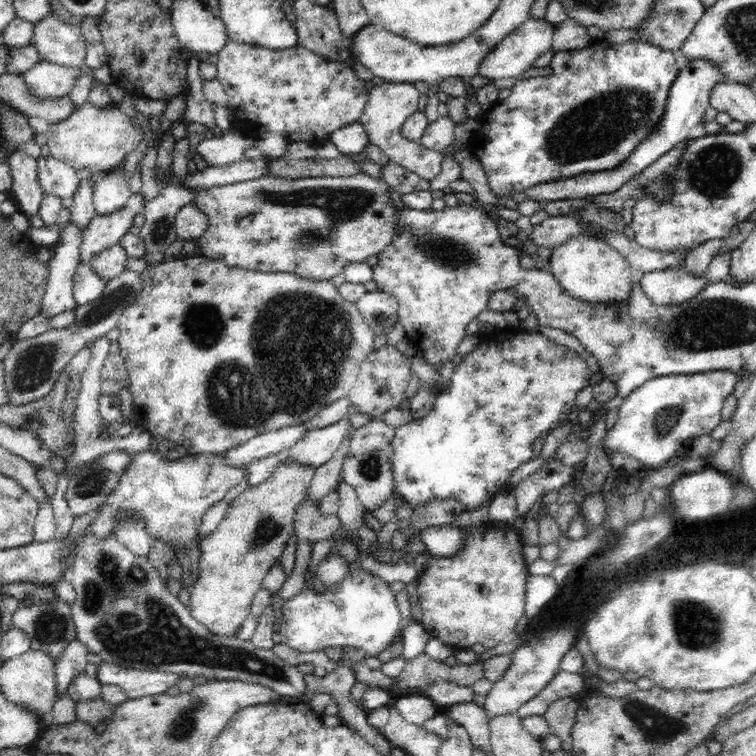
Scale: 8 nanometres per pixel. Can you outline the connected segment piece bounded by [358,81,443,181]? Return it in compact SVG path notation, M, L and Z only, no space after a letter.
M385 81L382 85L371 86L366 106L358 121L364 125L370 143L384 151L390 161L429 181L440 174L443 160L441 151L430 150L420 144L413 144L404 138L400 132L401 124L411 114L418 111L418 98L420 98L420 92L414 83Z

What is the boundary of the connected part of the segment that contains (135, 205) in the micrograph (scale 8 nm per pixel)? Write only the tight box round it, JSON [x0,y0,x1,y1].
[79,190,146,265]

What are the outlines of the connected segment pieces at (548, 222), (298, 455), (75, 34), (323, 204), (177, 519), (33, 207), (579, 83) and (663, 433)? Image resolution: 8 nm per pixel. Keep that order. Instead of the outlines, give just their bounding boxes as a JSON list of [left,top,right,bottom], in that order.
[[529,215,580,248],[283,419,355,468],[31,14,89,68],[192,173,398,281],[82,450,247,553],[4,147,45,215],[469,40,681,202],[602,370,739,470]]

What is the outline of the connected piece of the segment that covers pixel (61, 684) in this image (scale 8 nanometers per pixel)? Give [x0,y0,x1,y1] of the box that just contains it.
[55,638,88,696]

